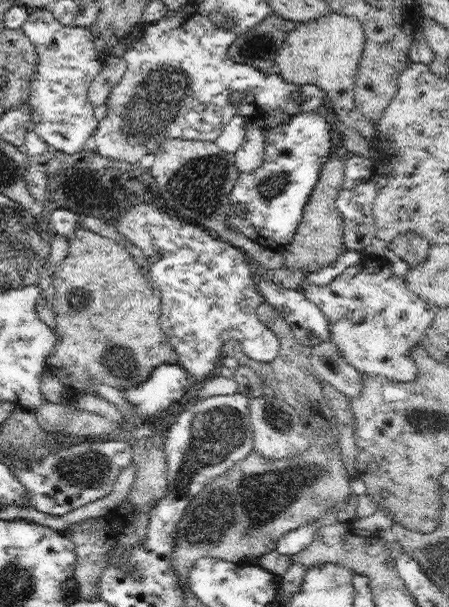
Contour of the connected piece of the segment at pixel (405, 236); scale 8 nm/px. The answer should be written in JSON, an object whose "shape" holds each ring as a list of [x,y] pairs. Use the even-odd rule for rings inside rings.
{"shape":[[[414,231],[400,233],[389,242],[389,249],[409,264],[409,268],[422,264],[428,254],[430,242]]]}

